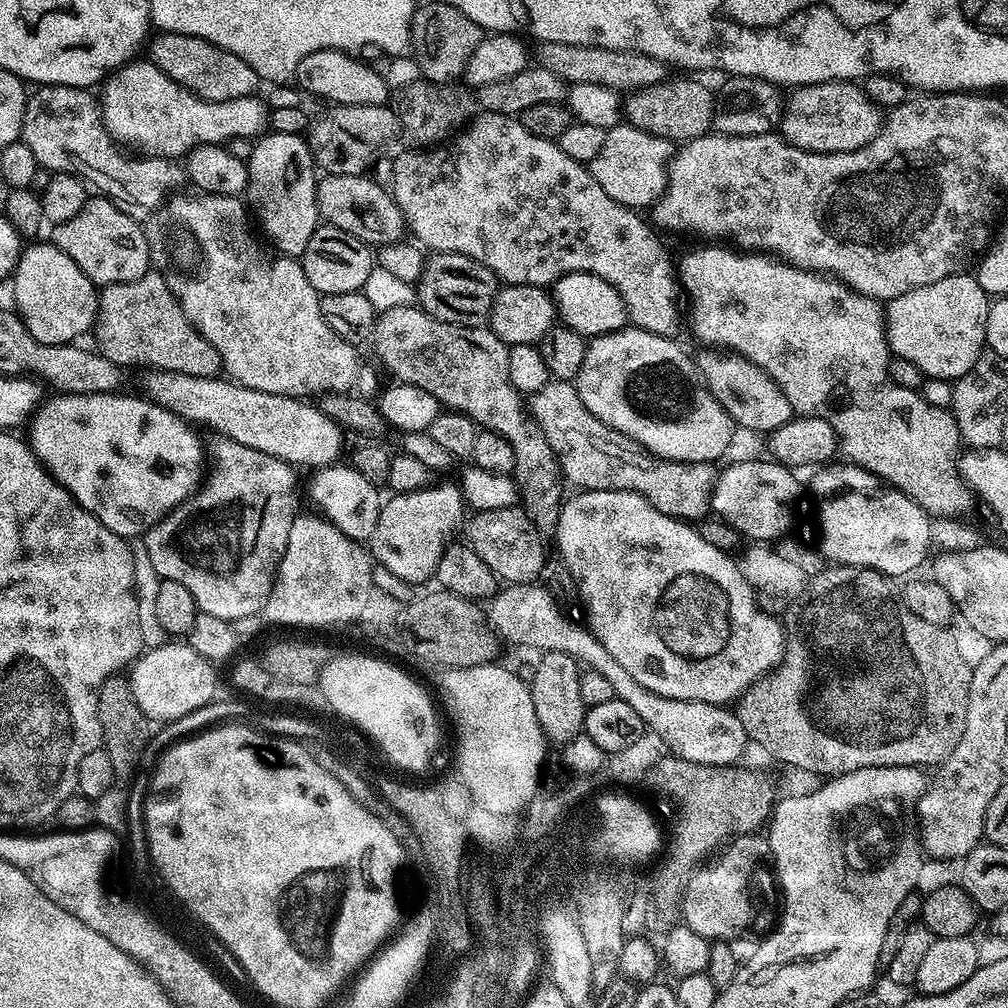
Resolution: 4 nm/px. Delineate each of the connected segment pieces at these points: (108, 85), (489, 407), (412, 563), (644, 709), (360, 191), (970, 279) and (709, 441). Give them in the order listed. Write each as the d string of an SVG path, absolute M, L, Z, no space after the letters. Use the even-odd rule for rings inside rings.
M142 58L137 62L124 65L119 71L112 73L102 84L102 89L104 88L104 100L102 96L104 125L107 126L110 135L123 145L137 144L140 147L137 149L154 156L183 158L193 148L203 144L227 145L234 140L259 137L265 131L266 108L261 101L261 105L259 104L256 96L234 98L230 102L210 102L196 96L188 88L183 88L178 82L174 82L157 64L151 63L147 59L144 60Z
M407 304L391 308L377 315L374 329L376 352L380 360L393 372L395 379L401 384L418 386L418 390L426 390L426 394L434 394L434 398L445 409L466 414L485 432L497 432L510 442L514 450L514 470L511 475L518 489L518 500L522 505L522 515L531 524L540 524L544 532L556 534L556 523L560 517L559 507L562 495L556 489L556 483L561 483L562 473L560 463L556 461L554 450L550 450L550 442L542 432L538 422L526 407L526 400L510 382L508 364L509 345L503 344L493 334L491 327L481 326L467 328L461 324L447 324L419 306Z
M459 483L440 484L437 488L420 486L415 490L400 490L397 496L383 501L378 514L378 522L374 526L374 534L370 541L370 555L377 565L380 564L392 576L405 580L408 584L420 584L423 580L431 581L436 575L438 558L442 558L444 549L457 535L466 516L464 495L460 493Z
M512 582L501 587L490 597L486 604L486 615L501 641L517 644L520 648L537 648L537 653L561 652L570 654L576 663L585 669L593 668L603 674L614 689L617 700L626 702L638 718L642 718L645 729L658 734L665 742L673 757L710 766L739 765L744 751L750 748L746 726L742 726L739 715L727 707L704 702L675 700L662 694L638 686L626 669L610 655L610 650L598 642L598 638L583 623L575 624L570 617L564 616L562 609L556 605L557 597L548 593L540 582ZM732 711L732 712L728 712Z
M325 175L317 183L317 210L319 219L326 224L333 224L338 230L346 230L346 234L354 234L363 244L369 246L383 246L385 244L398 244L405 239L406 223L404 214L396 204L391 191L384 188L376 180L371 180L371 175L363 176L330 176Z
M961 274L938 278L930 286L922 286L887 301L884 313L884 329L888 335L888 349L893 357L901 356L906 362L914 362L925 377L949 382L961 380L986 352L986 318L990 297L978 286L975 275Z
M625 326L605 336L591 337L586 358L582 358L582 370L578 370L574 381L578 398L582 398L582 406L586 406L594 418L638 441L647 452L653 452L664 460L710 464L719 461L719 456L731 446L734 425L718 398L714 398L704 383L697 361L691 360L676 342L675 339L650 334L635 326Z

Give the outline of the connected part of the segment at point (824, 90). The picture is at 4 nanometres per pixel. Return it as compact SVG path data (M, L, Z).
M831 80L830 82L822 82L821 84L805 84L797 87L793 92L796 93L794 93L793 96L789 95L787 97L786 105L784 107L784 117L780 120L778 129L779 135L783 136L789 144L798 146L807 152L853 152L854 150L858 150L862 146L869 144L869 142L880 133L882 127L882 109L865 94L863 87L861 87L859 83L850 80Z

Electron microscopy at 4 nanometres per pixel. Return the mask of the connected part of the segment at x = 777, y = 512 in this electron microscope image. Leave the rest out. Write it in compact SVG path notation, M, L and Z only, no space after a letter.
M740 460L725 472L723 469L712 491L715 515L752 542L776 542L787 537L792 532L792 507L800 496L797 473L779 462L766 460Z

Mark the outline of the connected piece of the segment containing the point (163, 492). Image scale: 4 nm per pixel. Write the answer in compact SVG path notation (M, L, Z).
M103 392L102 394L86 394L85 396L74 396L71 394L58 394L54 400L48 401L37 414L32 422L32 440L30 447L35 452L44 469L54 477L55 480L65 488L76 501L78 501L90 515L98 518L106 530L125 538L136 538L148 531L156 521L163 518L167 512L175 510L183 500L188 499L193 491L200 487L202 477L205 475L204 468L204 448L200 445L200 440L195 436L193 425L188 421L176 416L170 410L162 406L153 404L147 398L139 400L136 396L124 396L115 392Z

